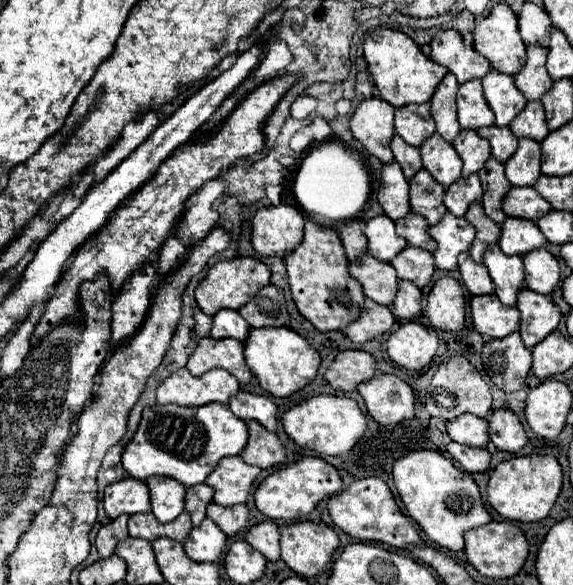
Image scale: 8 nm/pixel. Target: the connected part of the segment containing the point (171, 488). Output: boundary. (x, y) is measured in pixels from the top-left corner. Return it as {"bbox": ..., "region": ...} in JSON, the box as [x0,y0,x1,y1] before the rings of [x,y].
{"bbox":[146,477,186,523],"region":[[[152,477],[146,481],[150,487],[152,513],[160,523],[174,521],[184,511],[186,487],[168,477]]]}

